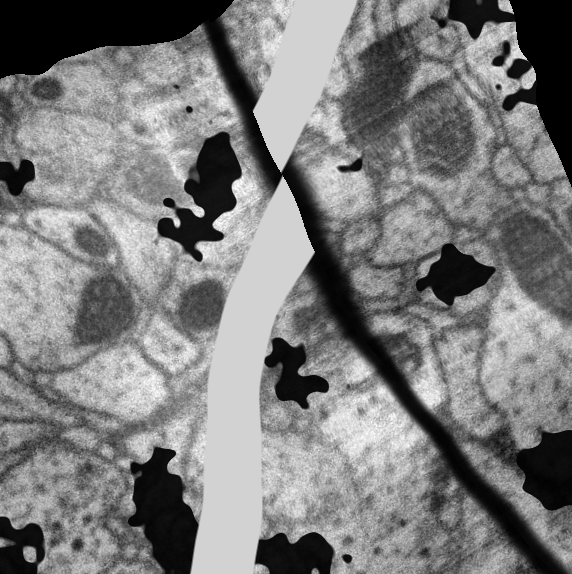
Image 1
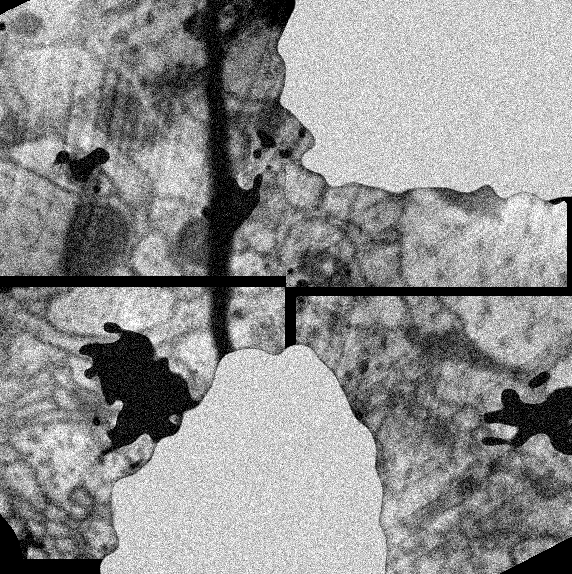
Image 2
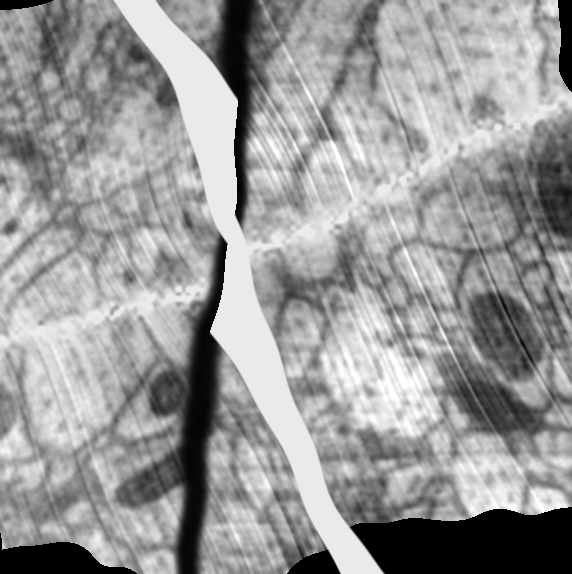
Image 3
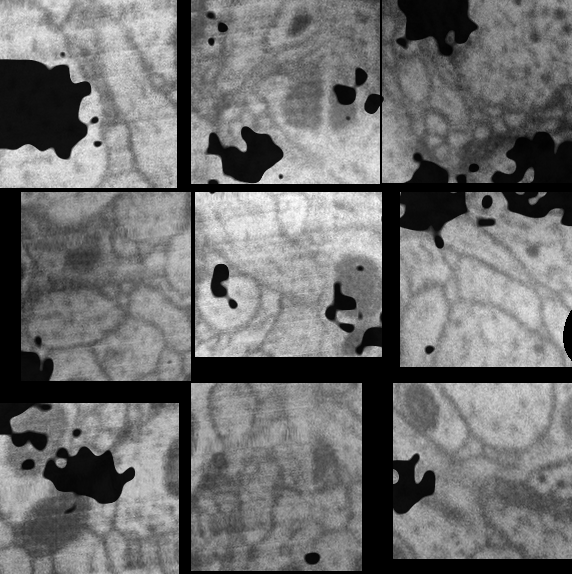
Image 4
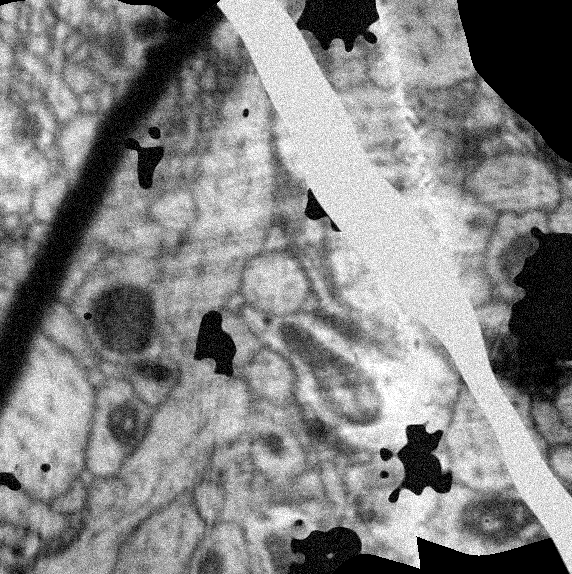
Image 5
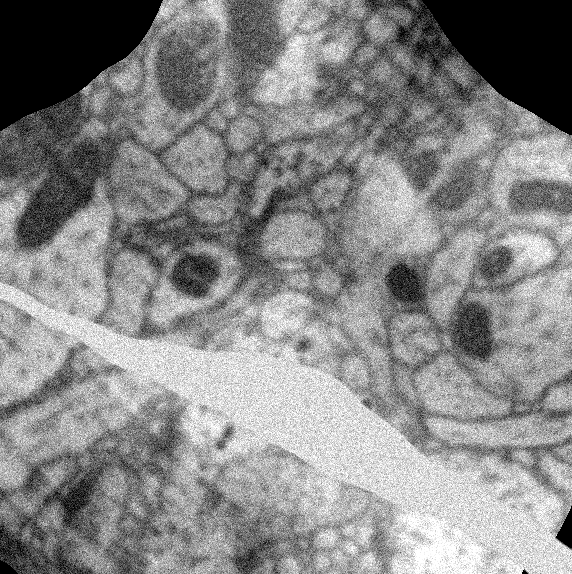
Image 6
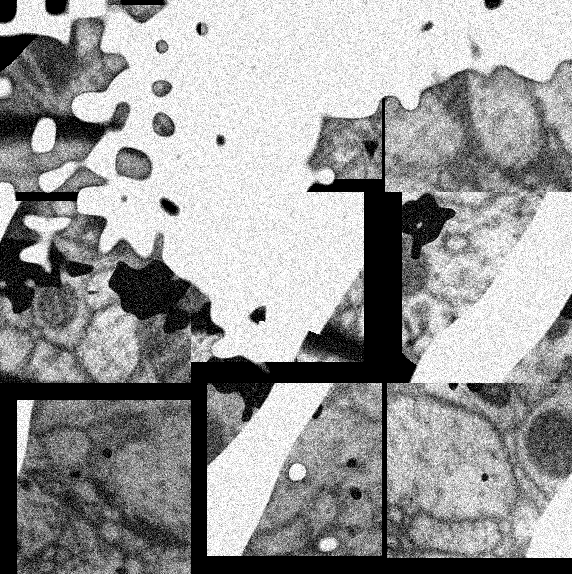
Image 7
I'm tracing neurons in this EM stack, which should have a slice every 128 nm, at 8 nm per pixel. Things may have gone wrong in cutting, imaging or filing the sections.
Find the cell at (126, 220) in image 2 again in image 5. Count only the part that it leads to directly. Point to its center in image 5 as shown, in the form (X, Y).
(27, 431)

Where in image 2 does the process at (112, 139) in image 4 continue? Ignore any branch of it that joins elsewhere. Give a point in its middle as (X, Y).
(381, 263)

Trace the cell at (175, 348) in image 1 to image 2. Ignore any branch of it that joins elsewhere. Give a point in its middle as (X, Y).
(150, 257)

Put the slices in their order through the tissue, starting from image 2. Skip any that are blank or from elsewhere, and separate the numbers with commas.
2, 1, 6, 3, 4, 5, 7

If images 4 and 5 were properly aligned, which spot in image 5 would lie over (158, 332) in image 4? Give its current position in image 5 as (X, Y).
(359, 271)

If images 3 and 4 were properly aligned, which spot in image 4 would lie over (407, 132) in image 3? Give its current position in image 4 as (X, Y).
(117, 213)

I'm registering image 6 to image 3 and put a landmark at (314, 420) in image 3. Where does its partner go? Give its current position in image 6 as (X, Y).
(382, 103)

